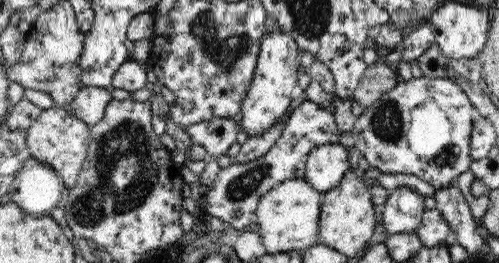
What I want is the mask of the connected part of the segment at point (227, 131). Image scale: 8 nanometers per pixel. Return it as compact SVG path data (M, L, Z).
M216 117L210 121L183 127L192 141L202 146L208 156L221 156L236 143L236 134L239 132L238 122L234 117Z

